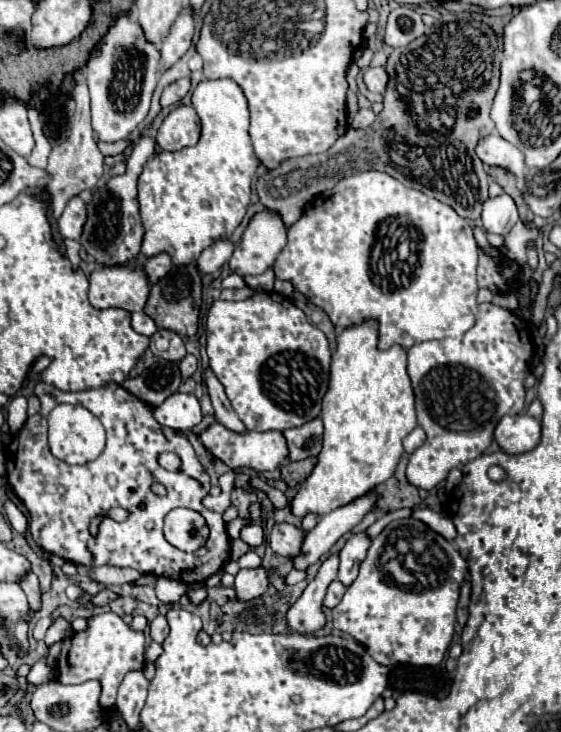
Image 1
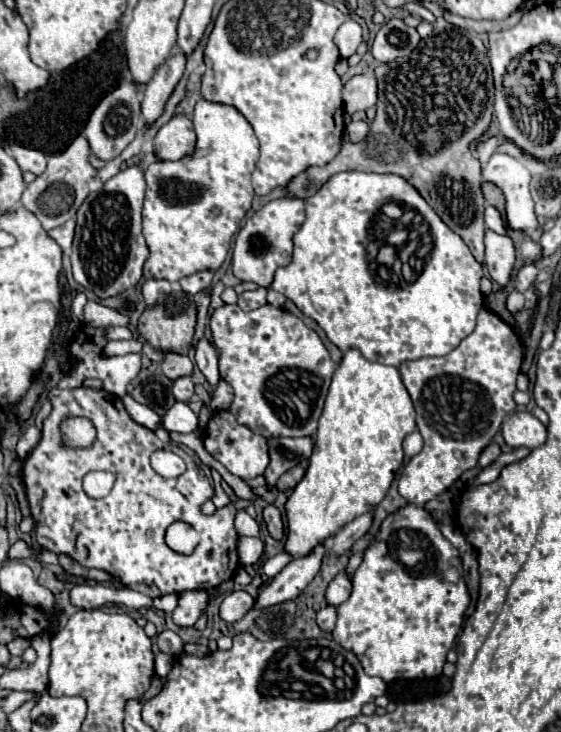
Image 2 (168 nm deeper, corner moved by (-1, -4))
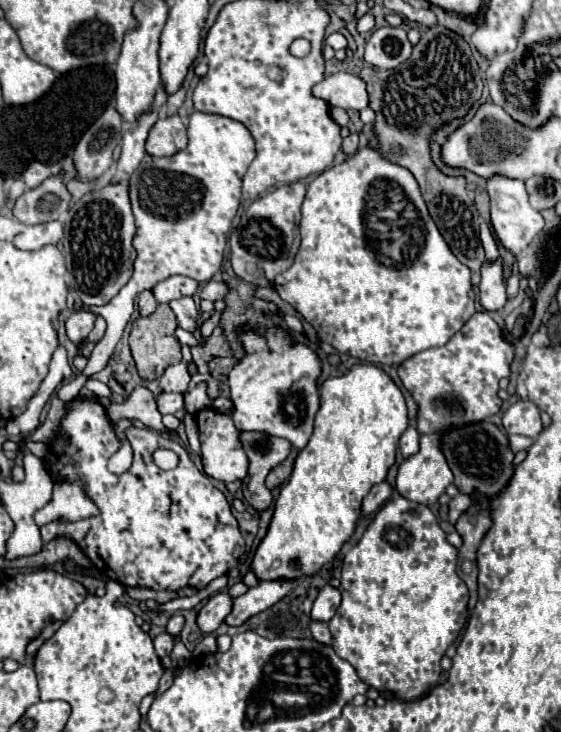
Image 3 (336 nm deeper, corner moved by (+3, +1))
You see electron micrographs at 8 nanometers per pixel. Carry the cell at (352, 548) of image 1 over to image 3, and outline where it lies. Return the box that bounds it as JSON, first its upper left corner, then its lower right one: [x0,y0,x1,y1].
[312,585,340,623]

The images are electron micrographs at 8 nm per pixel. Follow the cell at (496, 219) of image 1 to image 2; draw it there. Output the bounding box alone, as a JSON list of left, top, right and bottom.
[484,228,516,286]

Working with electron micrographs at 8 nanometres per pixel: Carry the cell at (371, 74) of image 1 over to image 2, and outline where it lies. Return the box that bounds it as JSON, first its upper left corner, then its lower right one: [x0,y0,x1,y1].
[342,76,378,114]

